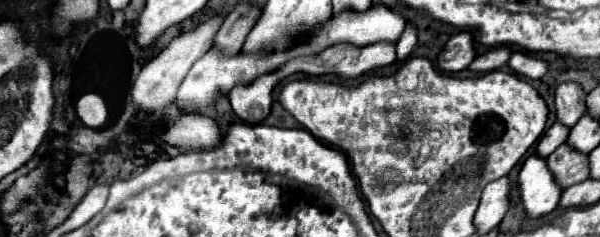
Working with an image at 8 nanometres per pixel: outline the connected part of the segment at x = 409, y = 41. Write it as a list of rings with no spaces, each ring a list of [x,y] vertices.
[[[410,22],[410,24],[406,26],[406,30],[404,30],[402,38],[400,38],[400,40],[398,40],[398,44],[396,44],[398,60],[406,60],[406,58],[410,56],[410,52],[414,50],[416,42],[418,42],[418,28],[416,28],[416,24],[412,24],[412,22]]]

